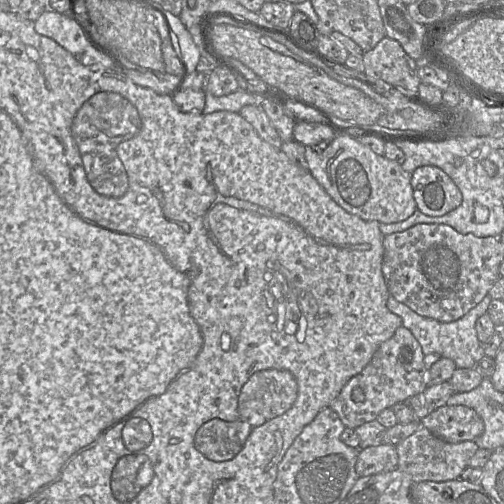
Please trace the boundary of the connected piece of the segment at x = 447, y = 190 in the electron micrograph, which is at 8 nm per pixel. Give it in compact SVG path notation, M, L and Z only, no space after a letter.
M425 165L411 174L411 186L417 209L428 216L443 216L462 203L462 194L454 181L439 167Z

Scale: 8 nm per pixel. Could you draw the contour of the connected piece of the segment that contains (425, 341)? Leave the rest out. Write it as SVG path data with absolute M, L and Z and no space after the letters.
M487 294L480 303L467 312L460 319L453 322L440 322L431 318L423 317L405 304L398 302L391 295L387 300L387 308L402 320L402 325L406 327L417 341L420 343L424 355L437 354L440 357L450 358L458 368L473 368L484 356L481 342L477 337L475 323L483 314L487 313L491 297Z

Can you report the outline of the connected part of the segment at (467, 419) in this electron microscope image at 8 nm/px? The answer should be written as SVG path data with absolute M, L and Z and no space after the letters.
M444 405L421 420L422 426L450 443L471 441L484 431L484 421L471 407Z

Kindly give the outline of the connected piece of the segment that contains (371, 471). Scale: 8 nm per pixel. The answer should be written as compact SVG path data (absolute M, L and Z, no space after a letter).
M382 443L359 450L356 472L359 477L389 472L398 468L397 446Z

